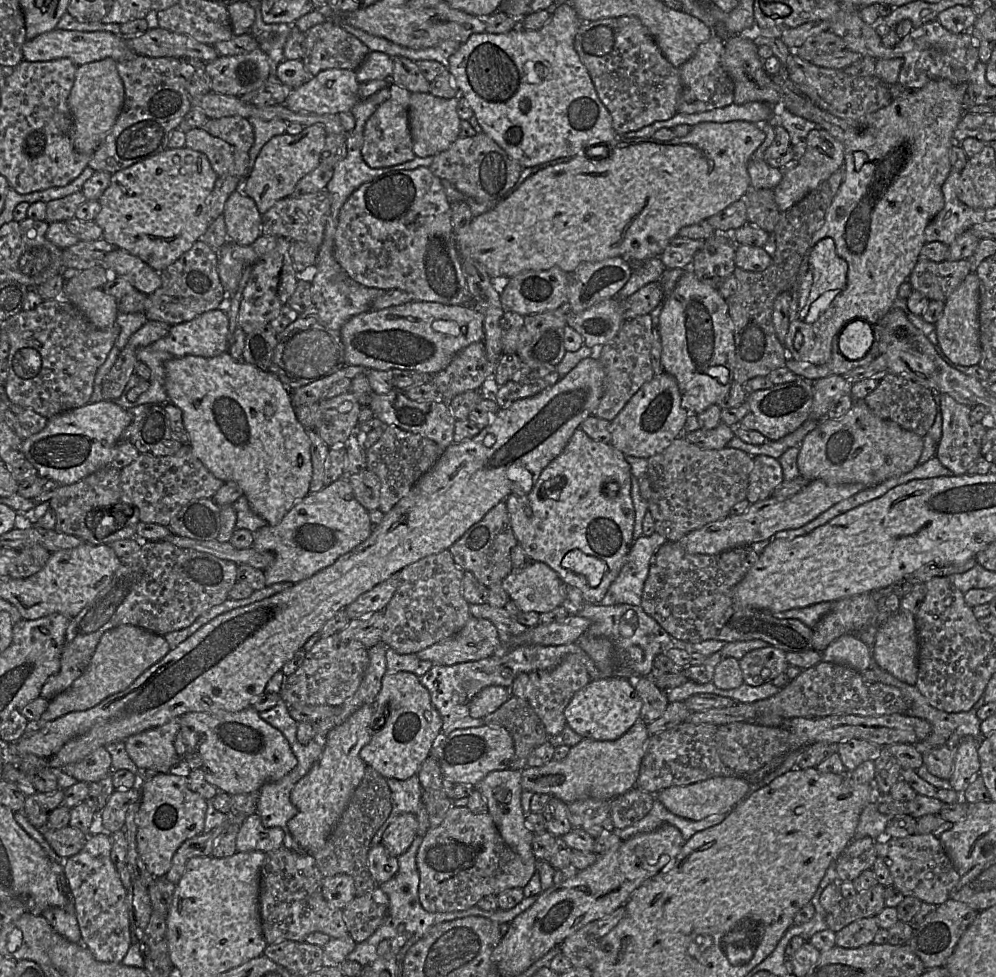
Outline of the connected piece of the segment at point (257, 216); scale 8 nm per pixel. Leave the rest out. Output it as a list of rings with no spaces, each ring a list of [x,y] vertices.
[[[237,190],[231,194],[223,212],[228,240],[247,246],[261,236],[262,214],[253,199]]]

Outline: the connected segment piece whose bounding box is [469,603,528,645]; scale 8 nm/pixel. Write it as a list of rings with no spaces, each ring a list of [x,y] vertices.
[[[488,603],[470,604],[469,613],[471,617],[489,620],[497,628],[501,645],[509,643],[514,636],[522,634],[528,629],[513,619],[504,608],[492,607]]]

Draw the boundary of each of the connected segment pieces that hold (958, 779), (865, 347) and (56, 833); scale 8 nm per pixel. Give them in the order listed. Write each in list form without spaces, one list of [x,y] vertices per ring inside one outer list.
[[[972,736],[961,738],[954,758],[954,769],[948,780],[951,788],[957,793],[963,793],[973,779],[980,774],[978,755],[979,740]]]
[[[864,320],[846,324],[837,337],[837,348],[849,360],[865,356],[874,342],[873,326]]]
[[[45,825],[38,829],[54,851],[62,858],[67,859],[83,849],[89,836],[71,826],[52,829]]]

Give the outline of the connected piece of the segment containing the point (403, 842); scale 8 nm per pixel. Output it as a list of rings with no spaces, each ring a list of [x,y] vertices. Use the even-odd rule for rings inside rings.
[[[411,813],[401,814],[386,828],[381,844],[390,854],[398,857],[411,846],[417,831],[418,820],[415,815]]]

